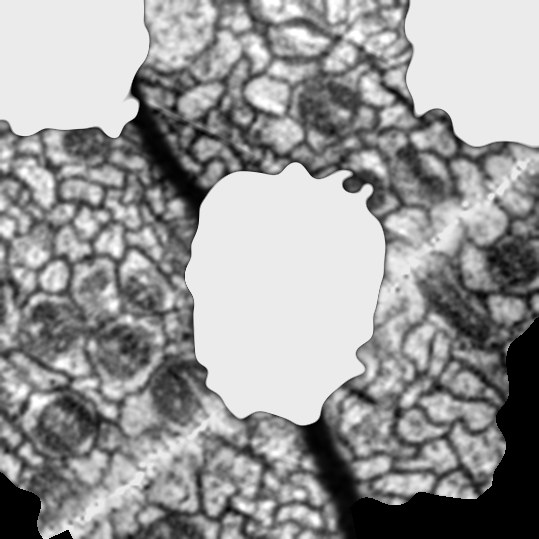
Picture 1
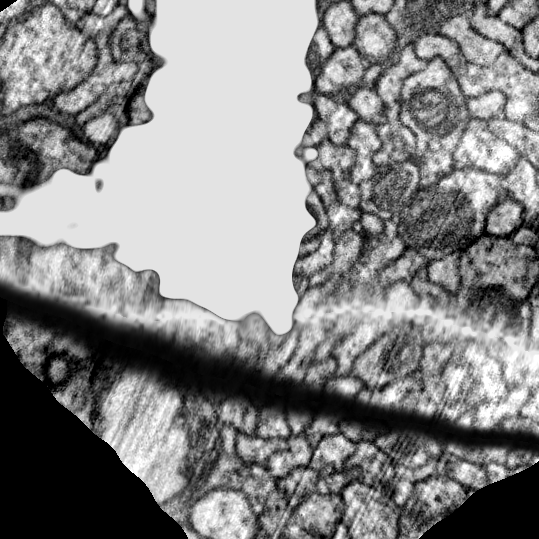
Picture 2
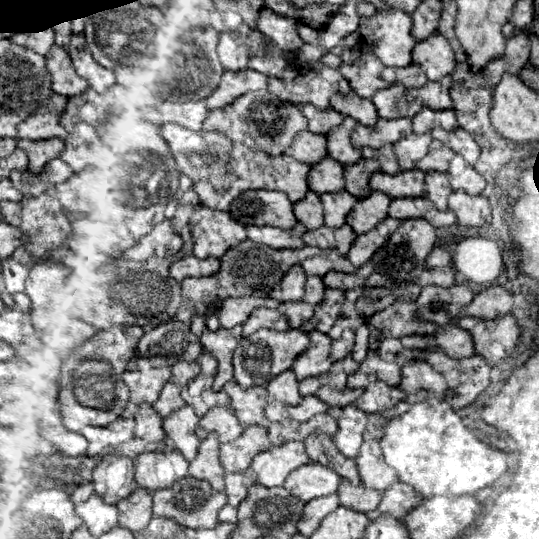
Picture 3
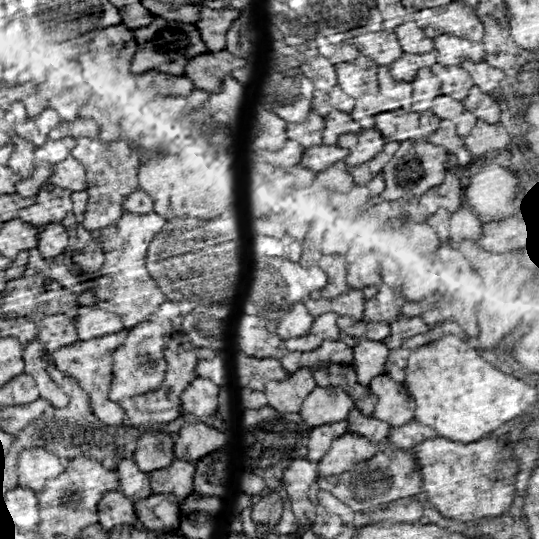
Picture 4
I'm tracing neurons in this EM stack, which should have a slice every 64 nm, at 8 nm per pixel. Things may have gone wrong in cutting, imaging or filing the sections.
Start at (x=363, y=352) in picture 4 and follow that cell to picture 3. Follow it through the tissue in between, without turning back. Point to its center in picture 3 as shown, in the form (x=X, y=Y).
(x=352, y=422)

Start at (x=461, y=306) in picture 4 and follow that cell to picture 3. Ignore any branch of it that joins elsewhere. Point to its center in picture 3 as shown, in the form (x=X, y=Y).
(x=416, y=376)

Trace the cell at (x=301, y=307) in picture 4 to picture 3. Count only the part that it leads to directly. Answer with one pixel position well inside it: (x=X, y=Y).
(x=284, y=388)

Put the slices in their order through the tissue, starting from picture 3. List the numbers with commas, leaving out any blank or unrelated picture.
3, 2, 1, 4

